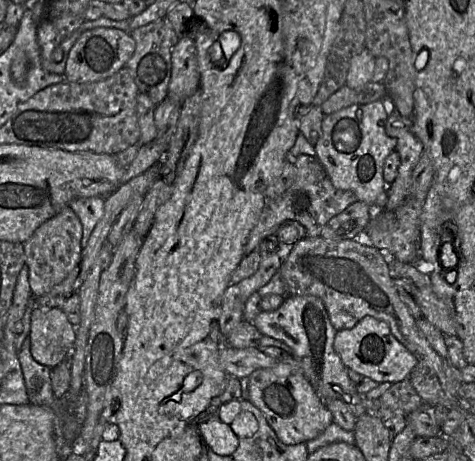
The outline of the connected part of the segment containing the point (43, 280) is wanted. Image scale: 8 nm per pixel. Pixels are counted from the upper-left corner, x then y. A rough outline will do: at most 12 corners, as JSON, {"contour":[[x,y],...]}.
{"contour":[[70,206],[26,240],[33,297],[78,264],[83,227]]}

